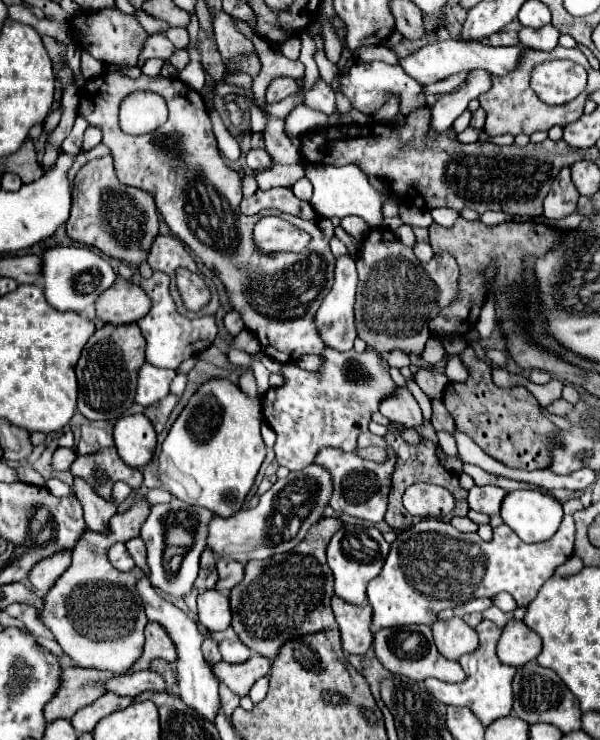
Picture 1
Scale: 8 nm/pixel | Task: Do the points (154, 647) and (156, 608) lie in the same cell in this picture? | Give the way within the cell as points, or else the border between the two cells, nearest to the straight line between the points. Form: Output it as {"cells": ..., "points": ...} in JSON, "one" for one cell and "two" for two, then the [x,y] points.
{"cells":"two","points":[[148,621],[160,623],[170,634],[177,651],[175,664]]}

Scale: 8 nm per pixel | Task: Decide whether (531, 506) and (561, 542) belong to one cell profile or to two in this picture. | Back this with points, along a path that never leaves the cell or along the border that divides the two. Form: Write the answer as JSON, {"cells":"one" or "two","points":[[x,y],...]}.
{"cells":"two","points":[[504,524],[508,525],[524,543],[541,543],[553,537],[554,533],[558,531],[563,515]]}

